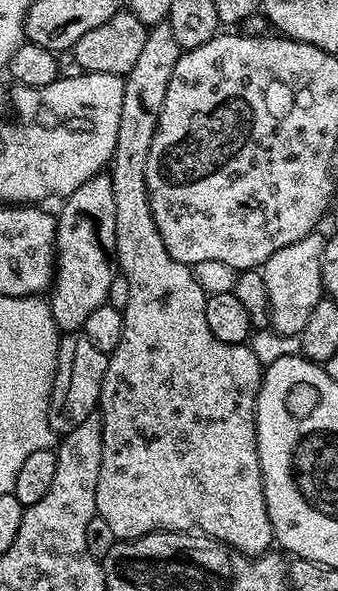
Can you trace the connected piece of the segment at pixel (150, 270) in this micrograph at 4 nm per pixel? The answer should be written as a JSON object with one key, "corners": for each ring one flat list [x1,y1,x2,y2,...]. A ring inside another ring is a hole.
{"corners":[[168,23,152,26,147,35,147,43,143,43,143,51,139,55,139,60,123,78,125,83,123,111,119,115,119,131,115,139,115,151,107,172,110,179,113,180,113,190,115,191,115,247,117,248,115,265,127,279,129,300,127,300,127,305,122,312,122,334,119,336,118,345,114,347,112,353,108,354,109,362,107,363,107,371,103,375,103,387,101,388,99,416,103,426,103,455,99,463,99,483,95,491,96,516,102,517,107,523,107,527,111,527,111,531,119,539,146,537,148,533,158,531,196,531,198,534,220,541,222,545,246,558,260,557,261,554,270,552,275,541,271,519,267,515,263,475,257,450,257,396,261,390,263,366,248,344,223,343,219,339,215,339,215,335,211,335,211,327,207,327,207,315,205,314,207,294,203,291,203,287,199,287,190,266,171,259,171,255,163,243,163,235,159,235,159,227,155,223,153,212,149,206,149,192,145,178,147,155,151,151,151,139,157,130,157,120,163,111,163,99,167,95,167,83,171,79,171,71,175,71,175,63,181,58,182,52,182,47,175,41,174,32,171,31]]}

